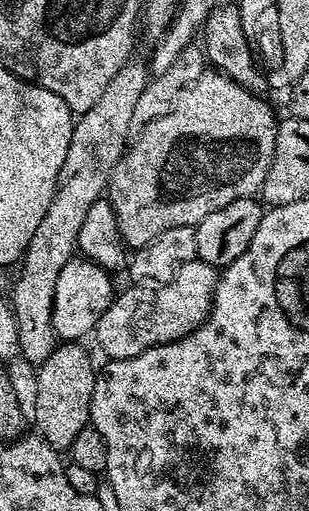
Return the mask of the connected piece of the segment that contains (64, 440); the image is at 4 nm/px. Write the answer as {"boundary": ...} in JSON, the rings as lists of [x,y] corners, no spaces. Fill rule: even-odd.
{"boundary":[[[61,343],[51,351],[46,361],[40,362],[37,373],[37,394],[33,397],[33,413],[31,409],[31,421],[37,424],[36,432],[53,449],[67,451],[71,443],[75,443],[75,435],[83,431],[89,424],[89,412],[91,411],[91,395],[95,391],[98,370],[93,369],[93,357],[84,349],[81,343]]]}

